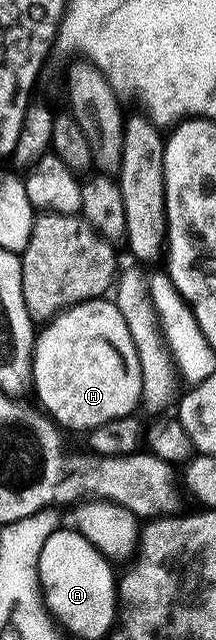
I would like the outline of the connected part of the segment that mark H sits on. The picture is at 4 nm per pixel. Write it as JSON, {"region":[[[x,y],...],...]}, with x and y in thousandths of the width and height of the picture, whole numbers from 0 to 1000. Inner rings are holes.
{"region":[[[463,464],[370,472],[194,516],[153,538],[153,603],[208,633],[204,645],[269,667],[407,675],[639,639],[648,563],[588,503],[523,469]]]}

